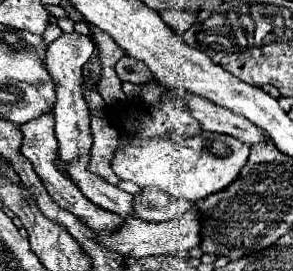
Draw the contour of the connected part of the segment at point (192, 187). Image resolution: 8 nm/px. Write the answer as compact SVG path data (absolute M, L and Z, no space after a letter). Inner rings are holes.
M203 132L201 136L195 136L195 138L187 138L187 140L143 140L143 138L135 138L133 144L129 144L127 148L123 148L121 152L115 154L113 162L111 162L111 168L113 172L121 178L121 180L129 180L129 182L135 182L140 187L140 191L143 188L161 188L163 192L175 196L175 198L183 198L187 202L191 202L191 206L197 202L197 200L203 200L207 198L209 194L215 194L215 192L221 192L225 190L241 172L241 168L247 164L247 158L249 158L249 148L247 144L231 138L231 136L223 136L223 134L211 134L211 132Z

